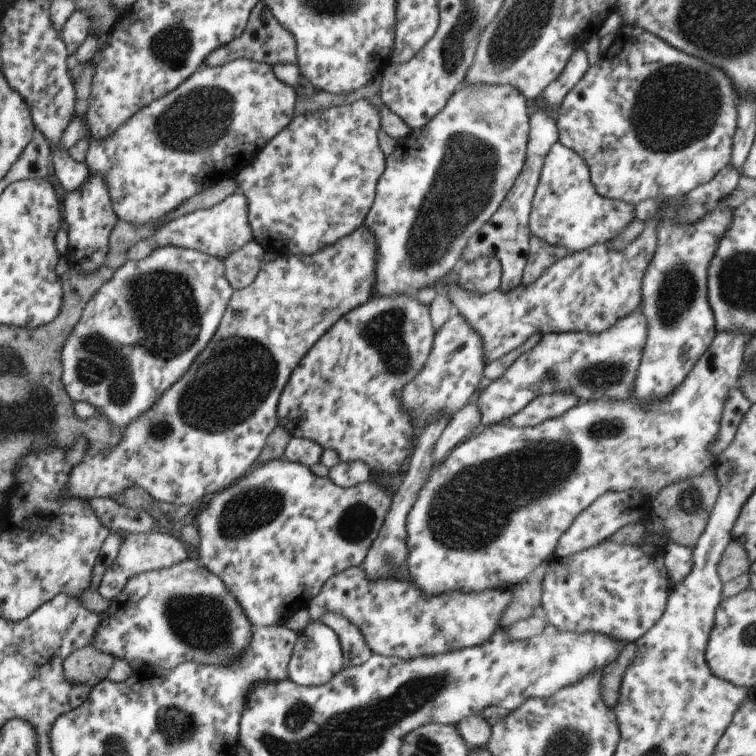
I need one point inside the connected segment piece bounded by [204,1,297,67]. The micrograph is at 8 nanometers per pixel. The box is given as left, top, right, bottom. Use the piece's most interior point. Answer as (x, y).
(264, 40)

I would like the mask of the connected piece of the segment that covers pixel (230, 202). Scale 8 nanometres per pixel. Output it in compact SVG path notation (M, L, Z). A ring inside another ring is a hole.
M237 190L213 208L199 209L158 226L150 238L136 242L126 252L126 256L131 260L143 260L156 248L176 246L204 252L223 260L253 241L248 212L248 200L240 190Z

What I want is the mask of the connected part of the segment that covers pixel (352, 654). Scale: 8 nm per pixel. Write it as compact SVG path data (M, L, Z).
M326 612L319 622L332 628L338 634L343 652L344 667L364 664L373 655L369 644L366 644L365 636L362 636L360 629L355 627L347 618L336 614L336 612Z

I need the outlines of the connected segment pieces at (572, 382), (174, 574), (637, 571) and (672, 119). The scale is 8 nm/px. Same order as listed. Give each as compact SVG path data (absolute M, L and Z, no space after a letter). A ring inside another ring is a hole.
M642 304L631 313L620 317L617 323L599 333L591 332L551 332L542 335L541 339L529 351L523 352L508 370L495 381L486 382L478 398L481 410L482 426L490 426L507 422L511 416L520 412L537 396L554 393L570 393L581 401L597 401L610 399L611 401L626 401L635 390L637 372L641 365L645 344L649 336L649 322L643 313Z
M197 558L132 576L122 592L110 601L109 610L101 615L100 626L94 634L94 648L118 659L144 662L147 669L173 670L180 664L196 662L208 666L224 666L236 662L244 648L250 644L253 626L244 616L244 610L228 592L222 580L203 566Z
M604 541L568 558L556 558L547 566L539 614L560 632L592 631L608 635L620 641L622 646L634 643L660 620L667 607L673 585L664 557L664 547L648 545L646 542L640 547L634 547Z
M622 27L608 52L601 60L590 66L582 79L564 98L558 112L559 142L576 152L584 162L588 164L592 185L596 192L606 199L620 200L628 204L636 205L648 198L681 198L698 186L707 184L718 175L724 167L730 163L732 156L733 138L737 130L737 106L739 95L732 86L732 80L724 76L718 68L706 64L704 60L698 60L694 56L688 56L680 50L676 50L667 44L662 38L636 27Z

